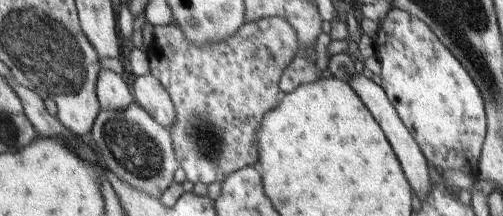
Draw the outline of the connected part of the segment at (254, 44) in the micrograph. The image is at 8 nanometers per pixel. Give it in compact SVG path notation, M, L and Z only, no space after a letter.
M271 17L246 23L235 35L211 45L195 45L187 39L183 27L177 23L155 26L152 46L147 50L150 57L150 73L157 77L177 105L178 123L170 128L177 161L189 182L223 184L235 171L248 166L258 166L259 129L263 117L279 106L283 92L280 84L287 67L291 66L299 51L295 29L287 19Z

